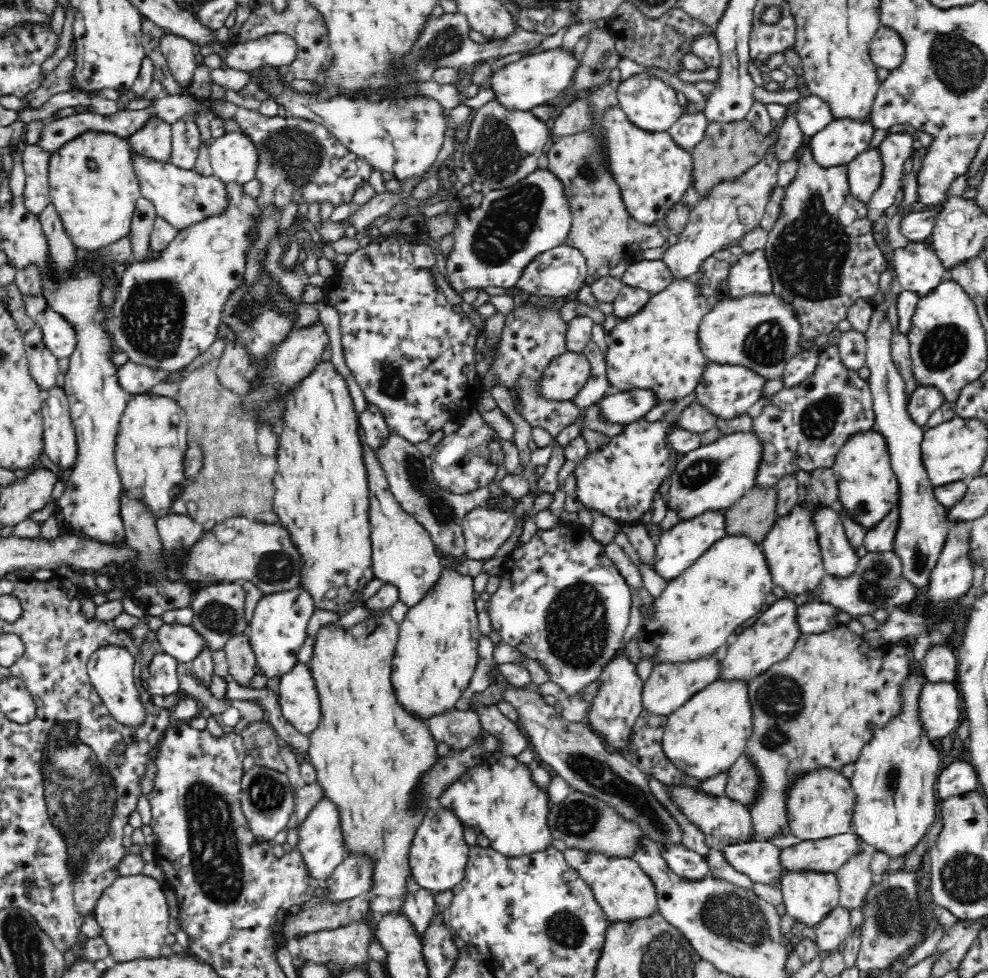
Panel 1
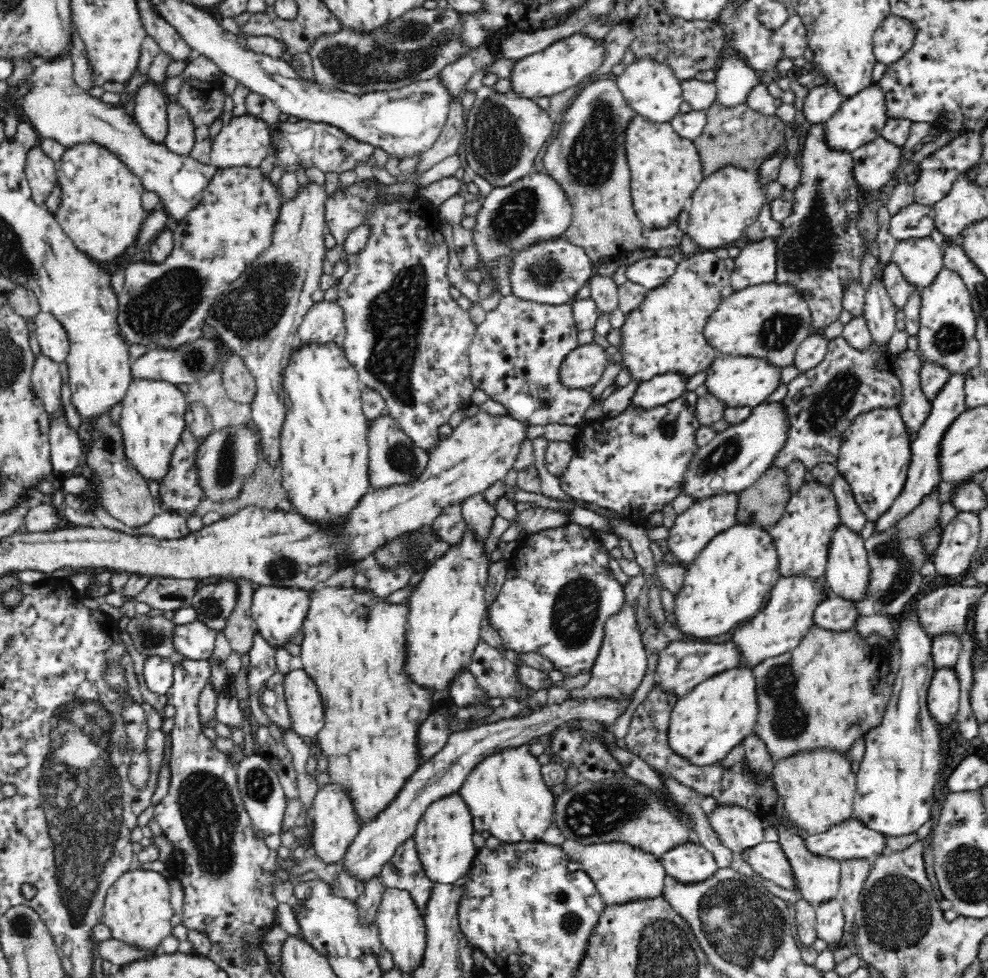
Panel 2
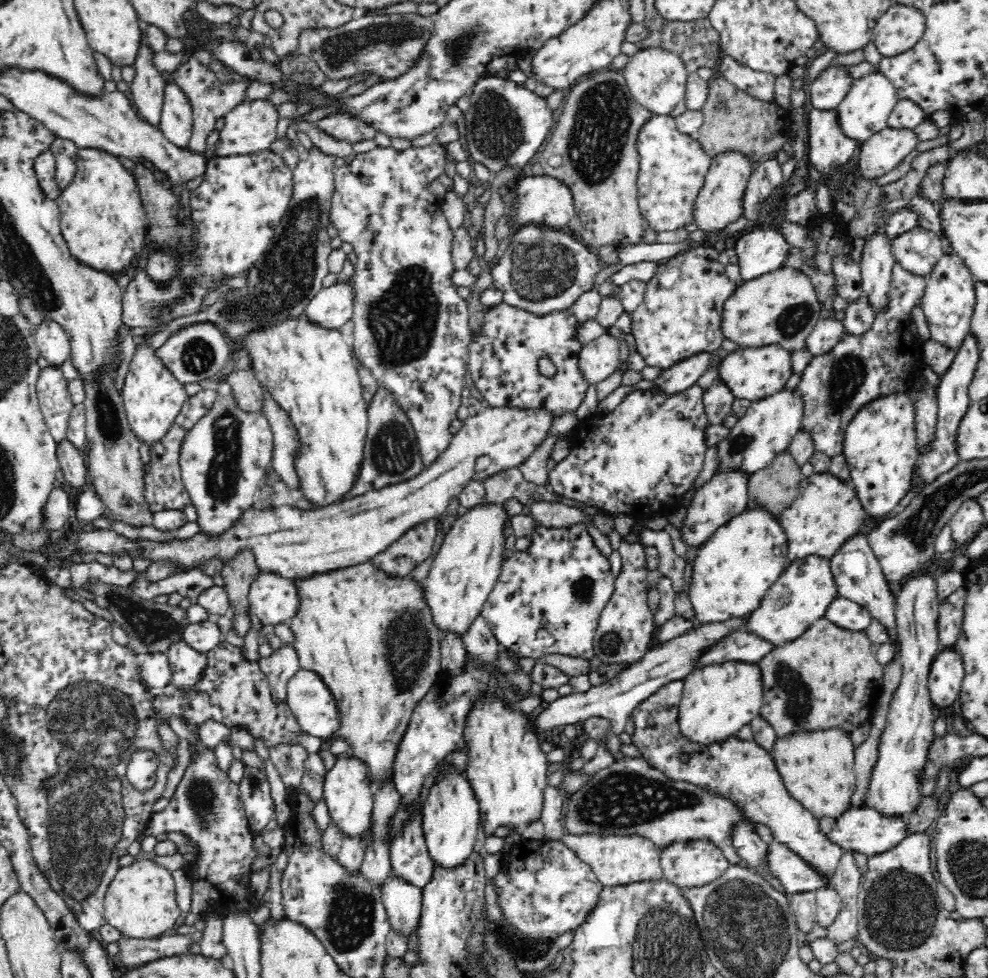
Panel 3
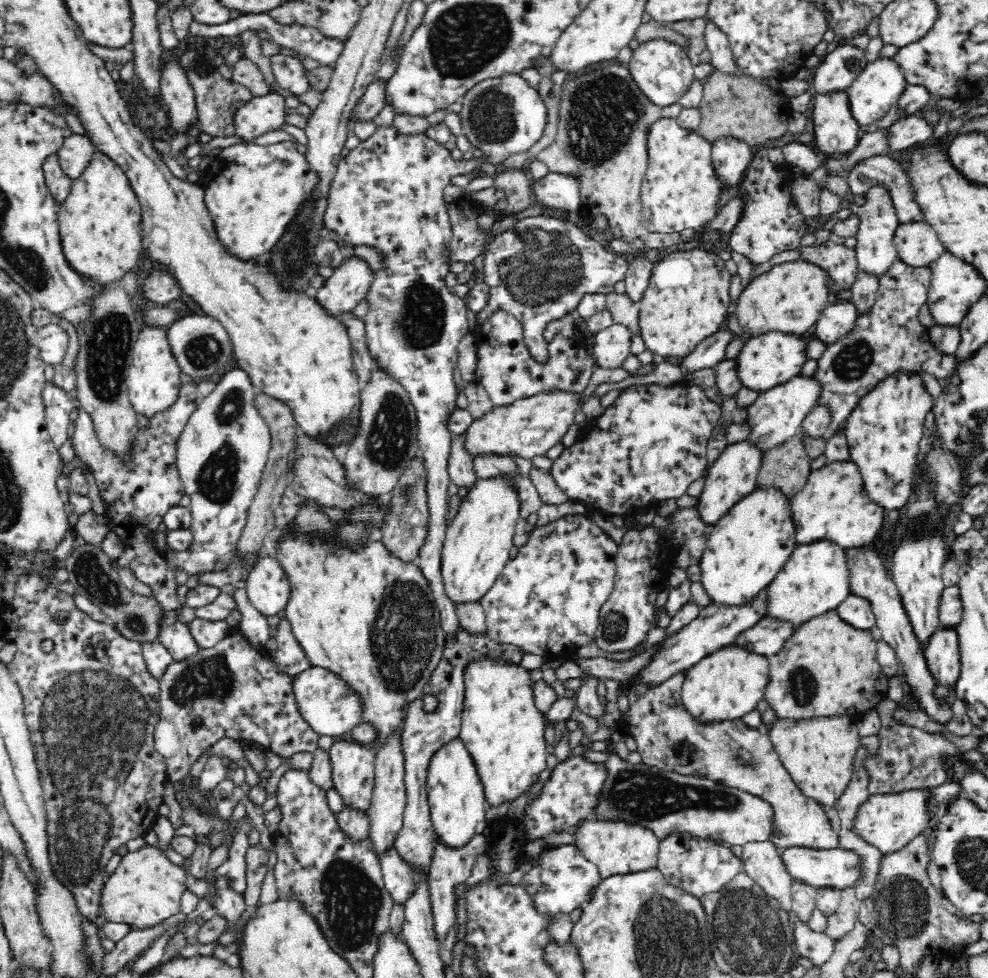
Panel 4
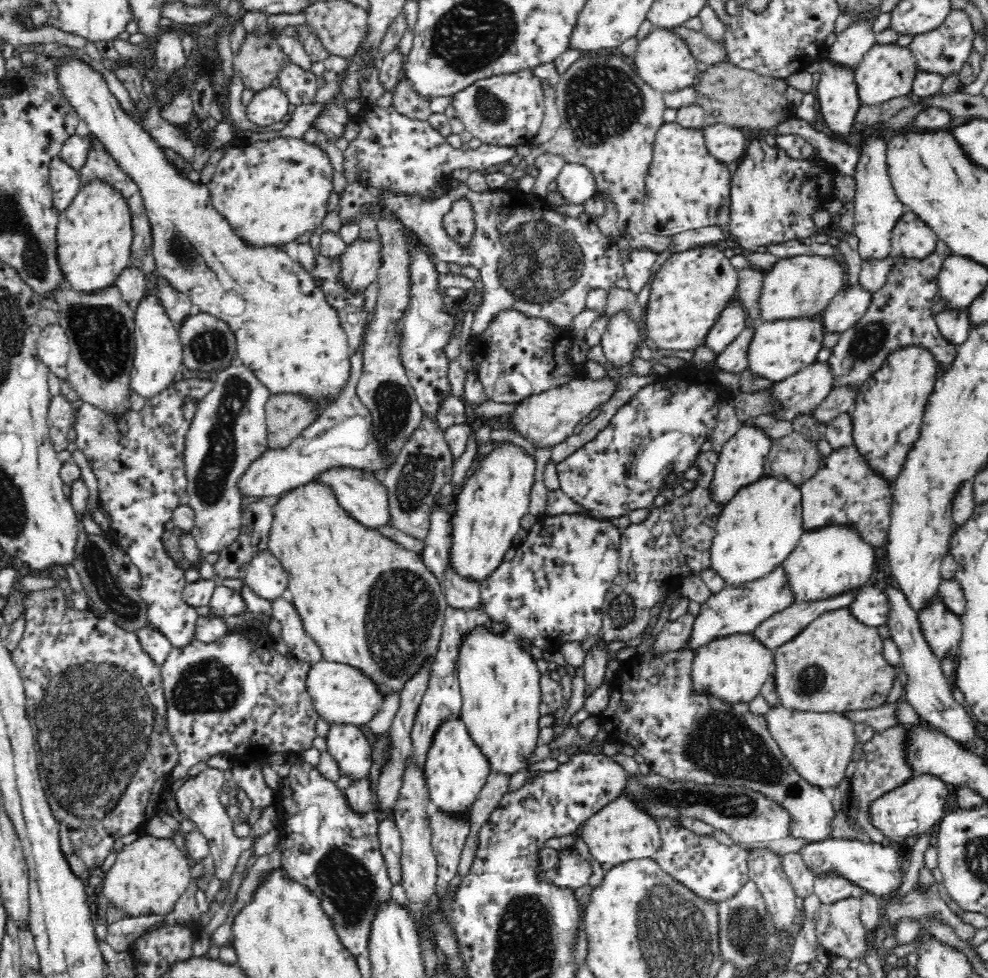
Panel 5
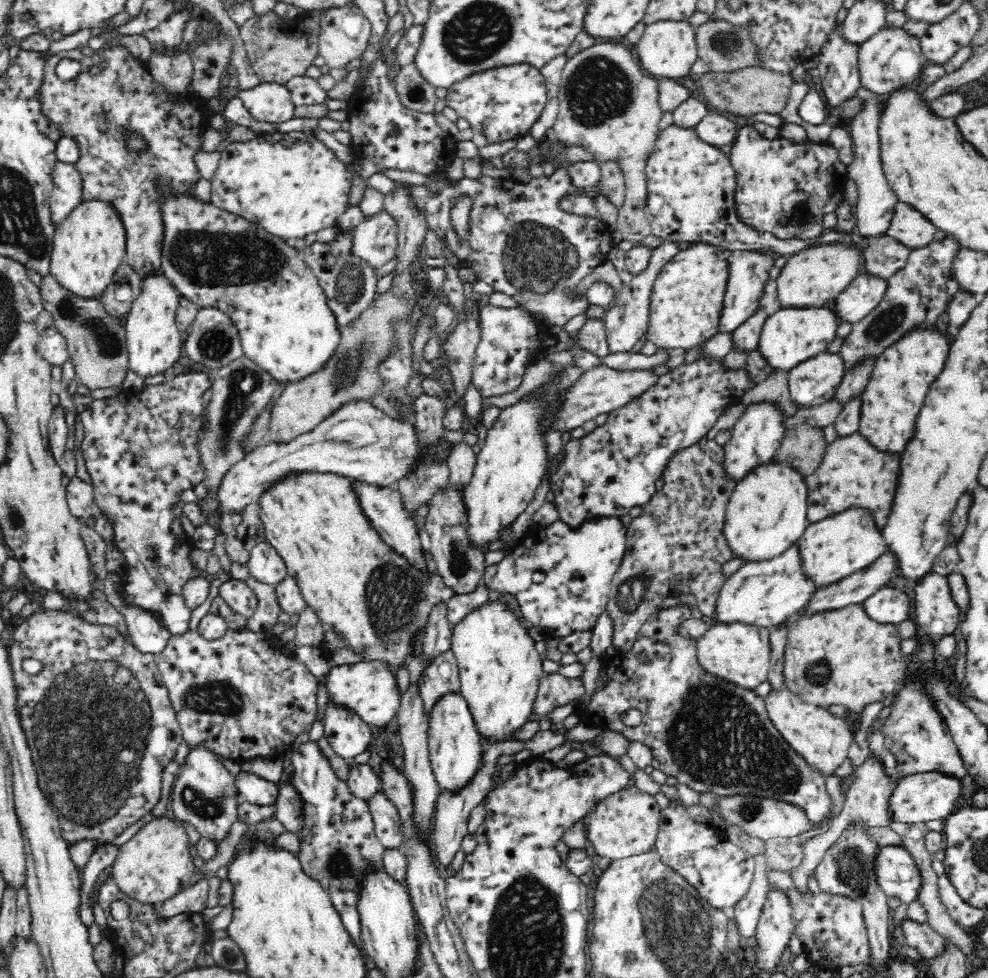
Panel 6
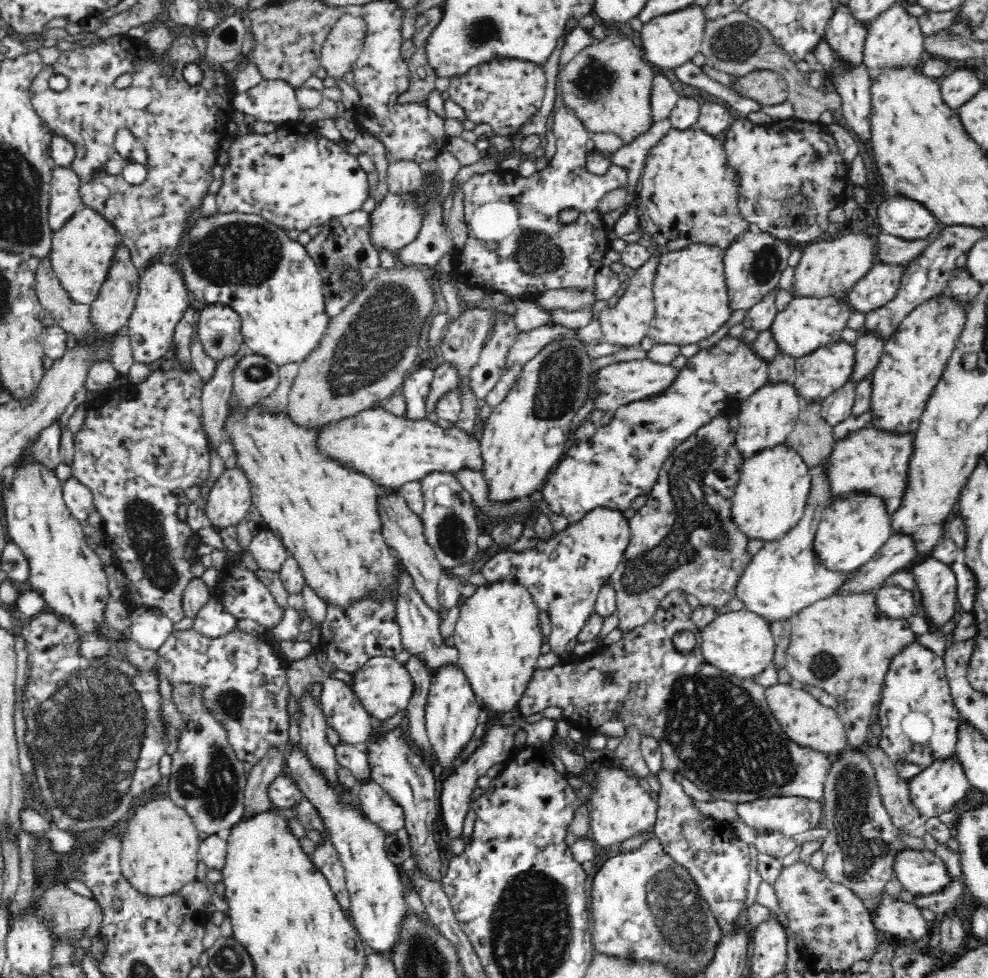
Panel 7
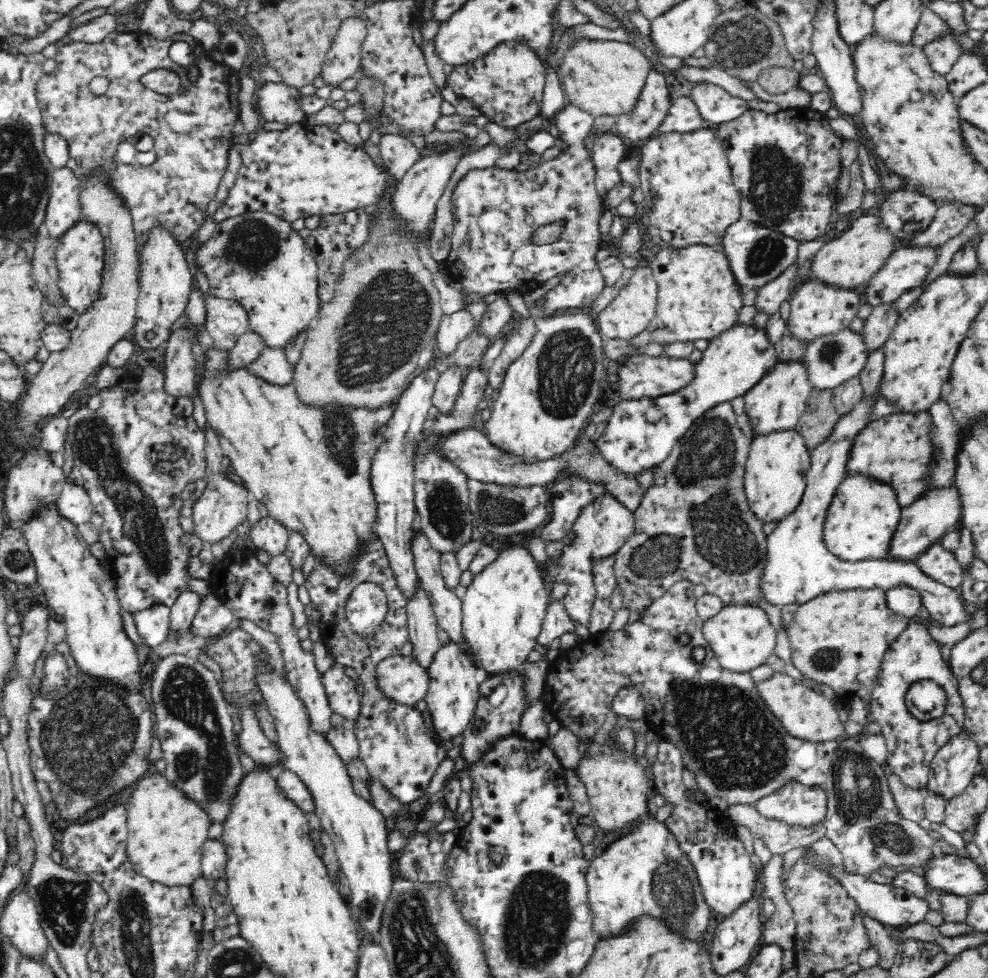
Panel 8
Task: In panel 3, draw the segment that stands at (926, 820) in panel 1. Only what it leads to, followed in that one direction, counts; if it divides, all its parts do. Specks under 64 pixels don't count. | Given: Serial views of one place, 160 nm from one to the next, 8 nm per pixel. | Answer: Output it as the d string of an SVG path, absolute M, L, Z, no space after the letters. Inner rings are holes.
M920 572L920 574L909 574L903 578L896 591L897 612L895 617L898 623L898 643L900 657L898 661L902 665L902 676L898 688L892 695L889 709L887 710L886 726L882 740L880 740L880 759L874 768L872 782L870 782L870 796L866 798L864 805L876 807L884 813L908 814L916 808L919 800L924 797L917 789L917 774L925 763L928 754L929 742L934 738L933 724L936 715L932 714L933 702L929 695L927 683L931 662L939 653L941 648L941 638L938 632L939 607L941 604L938 595L938 584L932 578L930 572Z

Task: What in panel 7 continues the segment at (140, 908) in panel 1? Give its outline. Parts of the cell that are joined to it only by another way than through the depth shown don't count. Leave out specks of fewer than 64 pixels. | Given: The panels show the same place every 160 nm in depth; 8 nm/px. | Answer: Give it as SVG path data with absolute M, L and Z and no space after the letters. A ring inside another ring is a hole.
M166 792L153 794L144 804L136 806L128 819L122 840L121 867L124 877L144 893L169 895L196 881L200 834L189 811L176 806Z

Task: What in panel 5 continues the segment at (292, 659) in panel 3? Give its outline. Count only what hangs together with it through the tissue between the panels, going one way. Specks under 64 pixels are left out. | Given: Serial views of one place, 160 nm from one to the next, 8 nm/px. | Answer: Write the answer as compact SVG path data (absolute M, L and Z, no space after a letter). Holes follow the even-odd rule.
M287 593L278 595L271 600L272 619L281 623L281 637L289 652L301 661L309 664L321 661L322 647L316 643L316 639L304 629L302 618L291 602Z

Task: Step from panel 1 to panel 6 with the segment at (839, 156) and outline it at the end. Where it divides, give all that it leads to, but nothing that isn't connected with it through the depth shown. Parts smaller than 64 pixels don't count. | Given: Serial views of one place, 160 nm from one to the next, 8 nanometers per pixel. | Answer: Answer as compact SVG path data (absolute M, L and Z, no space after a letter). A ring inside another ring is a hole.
M884 26L878 33L861 42L858 61L861 84L870 91L883 95L898 87L906 87L919 76L921 71L930 64L921 48L921 39L909 34L902 28Z

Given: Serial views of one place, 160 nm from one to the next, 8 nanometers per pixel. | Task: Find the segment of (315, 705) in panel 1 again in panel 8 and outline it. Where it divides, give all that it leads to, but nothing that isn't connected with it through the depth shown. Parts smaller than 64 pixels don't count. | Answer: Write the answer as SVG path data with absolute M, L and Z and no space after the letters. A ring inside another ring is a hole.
M412 655L386 658L376 666L376 675L386 696L402 704L414 705L425 700L430 690L429 669Z

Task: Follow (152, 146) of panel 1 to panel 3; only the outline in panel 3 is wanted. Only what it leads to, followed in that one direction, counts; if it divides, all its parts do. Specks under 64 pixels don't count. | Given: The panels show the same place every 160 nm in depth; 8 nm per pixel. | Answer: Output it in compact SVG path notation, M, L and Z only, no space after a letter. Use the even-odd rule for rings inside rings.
M142 31L138 54L134 60L136 69L131 93L139 116L152 126L159 126L166 86L165 74L158 72L154 66L154 55L147 39L147 31Z

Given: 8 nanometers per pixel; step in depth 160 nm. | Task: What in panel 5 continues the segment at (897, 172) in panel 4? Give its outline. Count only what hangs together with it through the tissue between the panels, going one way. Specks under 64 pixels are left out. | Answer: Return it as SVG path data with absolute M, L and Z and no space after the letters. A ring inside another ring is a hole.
M792 116L784 122L778 122L771 129L778 132L778 135L792 134L802 137L812 144L819 158L830 162L842 174L853 176L859 152L840 136L814 130L808 122L792 118Z

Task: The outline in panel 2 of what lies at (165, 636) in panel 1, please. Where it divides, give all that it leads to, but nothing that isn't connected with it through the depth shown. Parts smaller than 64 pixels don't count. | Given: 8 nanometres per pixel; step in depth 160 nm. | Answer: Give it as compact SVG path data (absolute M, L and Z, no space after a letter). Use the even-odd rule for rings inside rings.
M196 620L182 626L176 625L174 645L184 657L194 660L209 659L214 652L216 629L207 627L204 622Z

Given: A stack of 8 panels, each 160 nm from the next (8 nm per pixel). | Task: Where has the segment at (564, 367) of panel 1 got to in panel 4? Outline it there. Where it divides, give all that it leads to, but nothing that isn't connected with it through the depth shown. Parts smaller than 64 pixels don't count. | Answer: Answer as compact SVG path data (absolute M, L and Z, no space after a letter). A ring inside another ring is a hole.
M612 323L594 335L593 358L597 366L603 368L622 368L624 360L632 354L631 330L624 324Z

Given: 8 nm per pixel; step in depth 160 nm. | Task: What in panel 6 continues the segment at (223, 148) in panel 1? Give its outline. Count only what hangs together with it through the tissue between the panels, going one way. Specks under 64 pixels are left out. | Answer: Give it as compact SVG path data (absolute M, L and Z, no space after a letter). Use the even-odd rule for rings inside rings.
M261 82L254 88L237 92L238 98L256 120L282 123L294 118L294 101L286 85Z

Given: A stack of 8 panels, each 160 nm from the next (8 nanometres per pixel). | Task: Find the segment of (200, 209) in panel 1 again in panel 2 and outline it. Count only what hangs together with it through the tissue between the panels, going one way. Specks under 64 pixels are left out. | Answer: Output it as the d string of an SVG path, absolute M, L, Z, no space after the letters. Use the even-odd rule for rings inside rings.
M70 57L57 62L34 60L34 70L25 78L28 92L18 101L21 118L33 125L44 139L53 139L65 147L96 143L118 157L136 176L145 190L160 195L163 210L174 220L180 220L191 207L201 201L202 190L210 182L215 166L203 163L190 154L178 154L160 142L148 138L126 112L124 106L104 102L82 89L72 76Z

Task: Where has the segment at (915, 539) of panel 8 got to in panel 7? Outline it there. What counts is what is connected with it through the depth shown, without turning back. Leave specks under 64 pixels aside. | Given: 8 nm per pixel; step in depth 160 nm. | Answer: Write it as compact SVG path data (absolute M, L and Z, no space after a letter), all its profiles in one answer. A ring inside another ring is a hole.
M893 532L877 556L858 568L858 574L840 592L872 591L882 587L882 582L893 572L911 567L919 560L917 540L911 534Z

